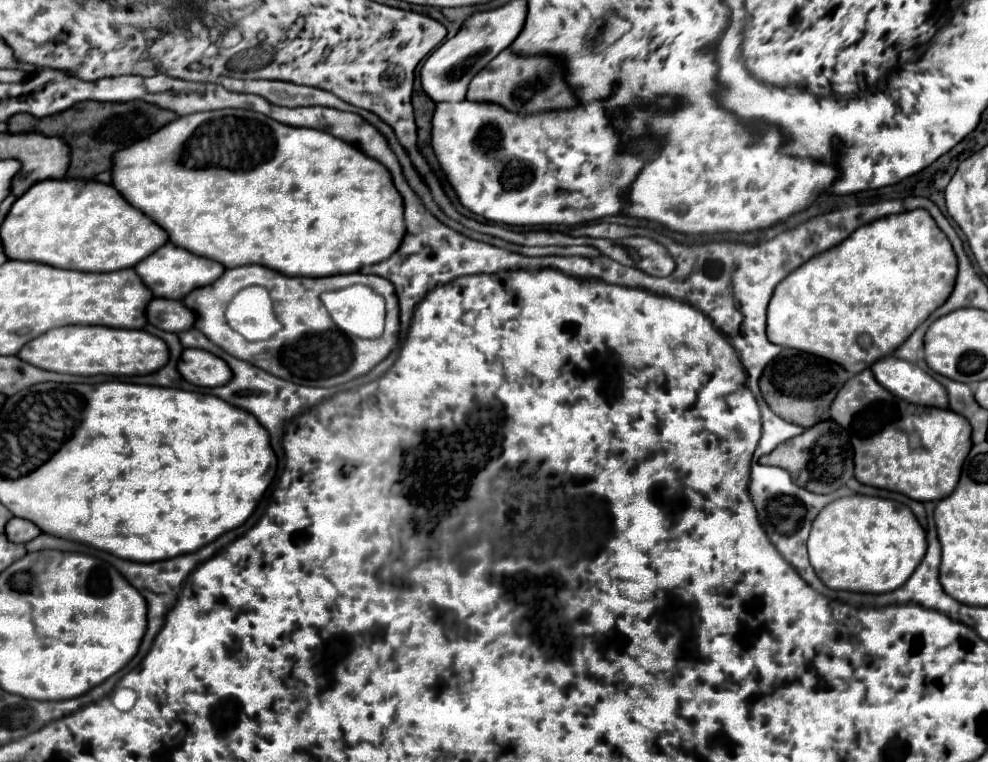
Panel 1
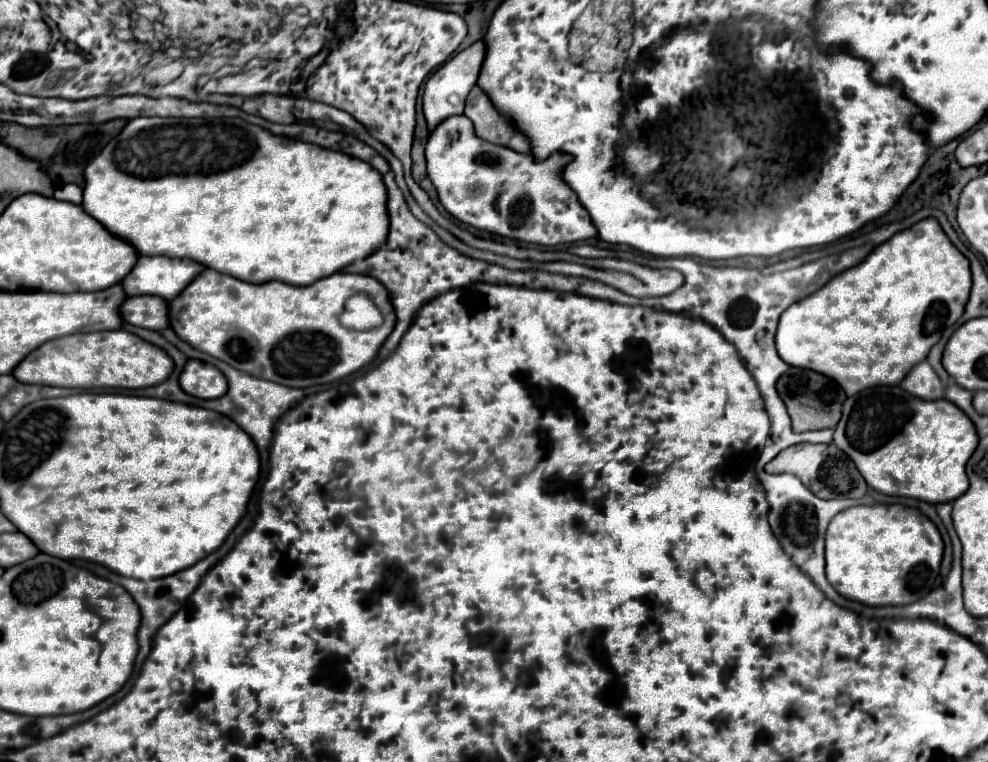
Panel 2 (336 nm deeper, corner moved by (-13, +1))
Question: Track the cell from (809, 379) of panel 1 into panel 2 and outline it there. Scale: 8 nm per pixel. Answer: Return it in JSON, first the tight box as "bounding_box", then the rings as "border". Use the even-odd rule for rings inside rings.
{"bounding_box":[778,367,846,433],"border":[[[790,367],[790,371],[782,375],[782,379],[778,381],[778,393],[792,417],[792,429],[796,433],[836,427],[842,413],[842,403],[846,399],[844,391],[838,385],[834,385],[828,377],[798,367]]]}

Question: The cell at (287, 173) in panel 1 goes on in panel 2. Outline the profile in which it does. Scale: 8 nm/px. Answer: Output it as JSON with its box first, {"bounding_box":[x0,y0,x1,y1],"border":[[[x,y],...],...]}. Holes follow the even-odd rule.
{"bounding_box":[82,117,386,285],"border":[[[134,117],[124,127],[122,135],[112,139],[100,155],[96,155],[84,169],[84,201],[82,209],[102,223],[114,237],[130,243],[140,255],[164,255],[178,259],[192,259],[204,267],[234,275],[248,283],[266,283],[274,277],[290,285],[310,285],[326,275],[340,271],[358,259],[364,259],[386,239],[386,191],[382,191],[382,179],[368,163],[350,159],[340,151],[326,151],[314,143],[304,143],[290,137],[278,137],[262,127],[250,125],[242,119],[162,119],[162,117]]]}

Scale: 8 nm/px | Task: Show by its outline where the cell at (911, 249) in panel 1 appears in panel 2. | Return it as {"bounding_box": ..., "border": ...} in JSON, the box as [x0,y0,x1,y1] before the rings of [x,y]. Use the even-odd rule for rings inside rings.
{"bounding_box":[776,219,972,397],"border":[[[924,219],[920,223],[914,225],[914,229],[906,229],[906,231],[900,231],[896,233],[890,241],[882,243],[876,251],[872,251],[864,263],[844,271],[842,275],[836,275],[832,279],[832,283],[828,283],[822,291],[816,291],[814,295],[810,295],[810,299],[802,299],[802,303],[794,303],[794,307],[788,307],[786,313],[782,315],[780,323],[778,323],[778,333],[776,333],[776,349],[778,349],[778,355],[782,357],[782,361],[786,361],[788,365],[792,367],[802,367],[802,369],[812,369],[816,373],[822,373],[826,375],[828,379],[832,379],[834,383],[838,383],[844,393],[850,397],[850,395],[856,395],[864,389],[870,389],[870,387],[880,387],[880,385],[898,385],[906,373],[920,361],[926,359],[928,351],[940,341],[942,337],[942,331],[950,325],[954,325],[962,313],[964,313],[964,307],[968,303],[968,297],[970,297],[970,289],[972,289],[972,275],[970,275],[970,263],[968,259],[950,243],[950,239],[946,237],[946,233],[940,229],[938,221],[936,219]]]}

